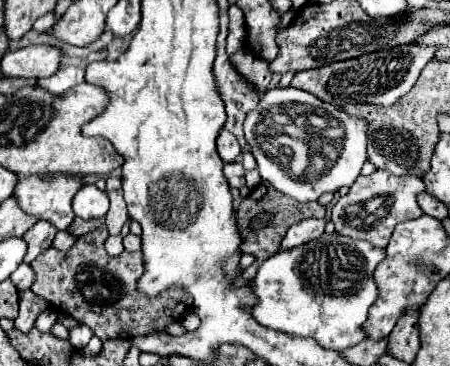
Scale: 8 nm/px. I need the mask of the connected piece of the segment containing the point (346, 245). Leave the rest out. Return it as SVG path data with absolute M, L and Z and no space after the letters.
M337 232L323 234L319 240L309 240L299 248L277 252L259 266L253 280L255 294L259 298L259 306L253 310L255 320L271 330L293 336L309 336L327 350L343 350L363 342L363 338L367 338L363 332L367 310L379 296L373 274L383 260L383 252L385 248L375 248L365 240L351 240L349 236L339 236Z

